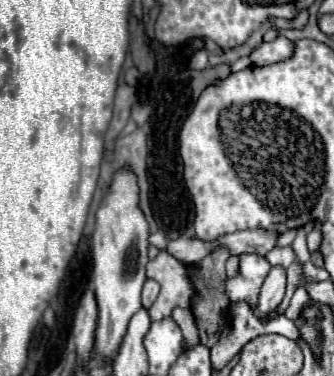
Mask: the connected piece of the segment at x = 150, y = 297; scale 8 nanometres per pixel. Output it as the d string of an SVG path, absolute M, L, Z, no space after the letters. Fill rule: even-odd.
M147 280L143 288L143 308L151 308L157 294L159 294L159 284L155 280Z

